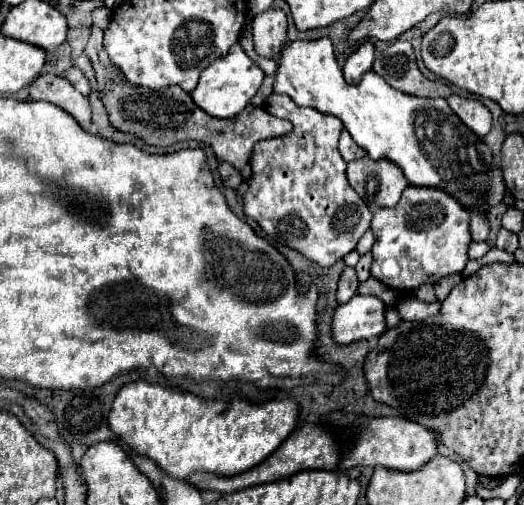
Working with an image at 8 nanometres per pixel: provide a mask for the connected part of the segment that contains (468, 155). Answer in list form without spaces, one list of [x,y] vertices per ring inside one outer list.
[[[319,38],[311,42],[291,42],[283,48],[279,70],[275,74],[273,92],[287,94],[295,100],[297,106],[309,106],[323,114],[333,114],[341,118],[345,130],[351,134],[357,146],[361,146],[369,158],[373,160],[391,160],[395,162],[411,186],[427,186],[427,188],[441,188],[455,200],[459,200],[467,210],[479,210],[481,214],[489,214],[489,210],[503,202],[505,196],[505,180],[503,170],[493,164],[491,148],[471,132],[449,108],[443,98],[415,98],[391,88],[381,76],[375,72],[367,72],[361,84],[349,84],[343,78],[343,72],[335,60],[333,46],[329,38]]]

